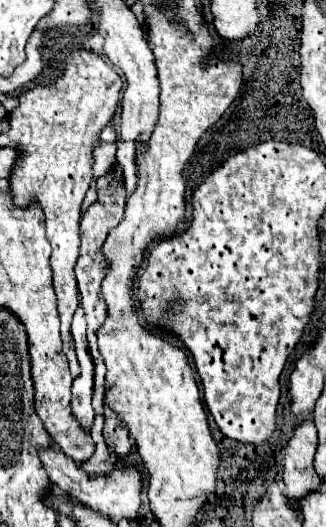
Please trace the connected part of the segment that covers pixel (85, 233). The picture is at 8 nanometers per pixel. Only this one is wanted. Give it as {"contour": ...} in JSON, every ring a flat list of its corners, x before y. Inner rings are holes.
{"contour":[[115,165,107,175,103,175,97,181,97,201,87,209,87,213,81,217,81,247,79,247,79,259,77,259,77,267,75,267,75,275,77,275,77,283,79,283,79,291,83,297,83,309,85,309,85,317,87,317,87,341,89,341,89,355,93,357,95,363,95,391,93,391,93,409,97,413,103,413,103,397,105,397,105,363,103,357,97,349,97,331,101,329,105,317,107,317,107,307,105,301,99,297,101,293,101,281,105,277,105,255,103,255,103,245,105,239,111,231,111,227,117,227,123,219,123,211,125,211,125,187,123,187,123,169,121,165]]}

